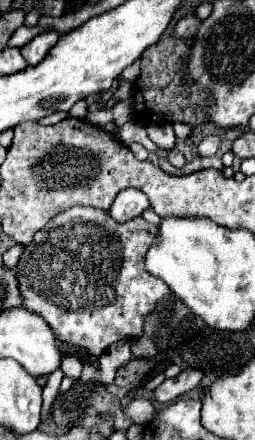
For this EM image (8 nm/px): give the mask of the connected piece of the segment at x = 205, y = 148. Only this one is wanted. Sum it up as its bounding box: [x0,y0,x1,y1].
[199,136,221,156]

